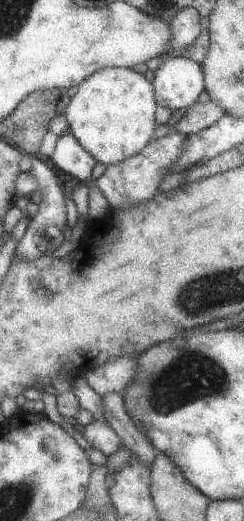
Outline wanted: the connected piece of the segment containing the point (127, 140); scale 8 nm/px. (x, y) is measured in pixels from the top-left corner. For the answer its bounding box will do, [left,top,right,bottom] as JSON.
[65,66,157,166]

